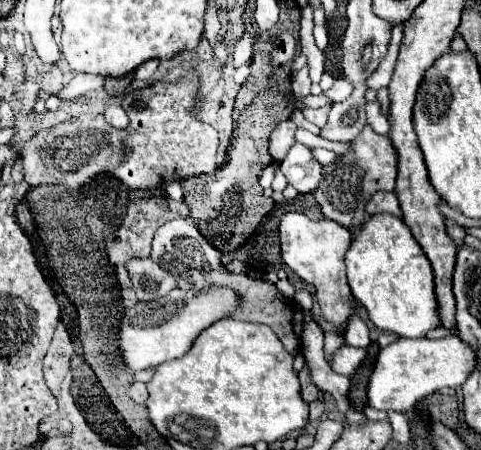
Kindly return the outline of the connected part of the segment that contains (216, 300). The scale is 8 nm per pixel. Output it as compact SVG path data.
M211 287L209 291L173 289L157 301L137 303L123 313L119 325L119 353L125 369L131 373L141 369L155 369L165 361L183 357L203 329L223 317L229 317L237 305L237 293L221 287Z

